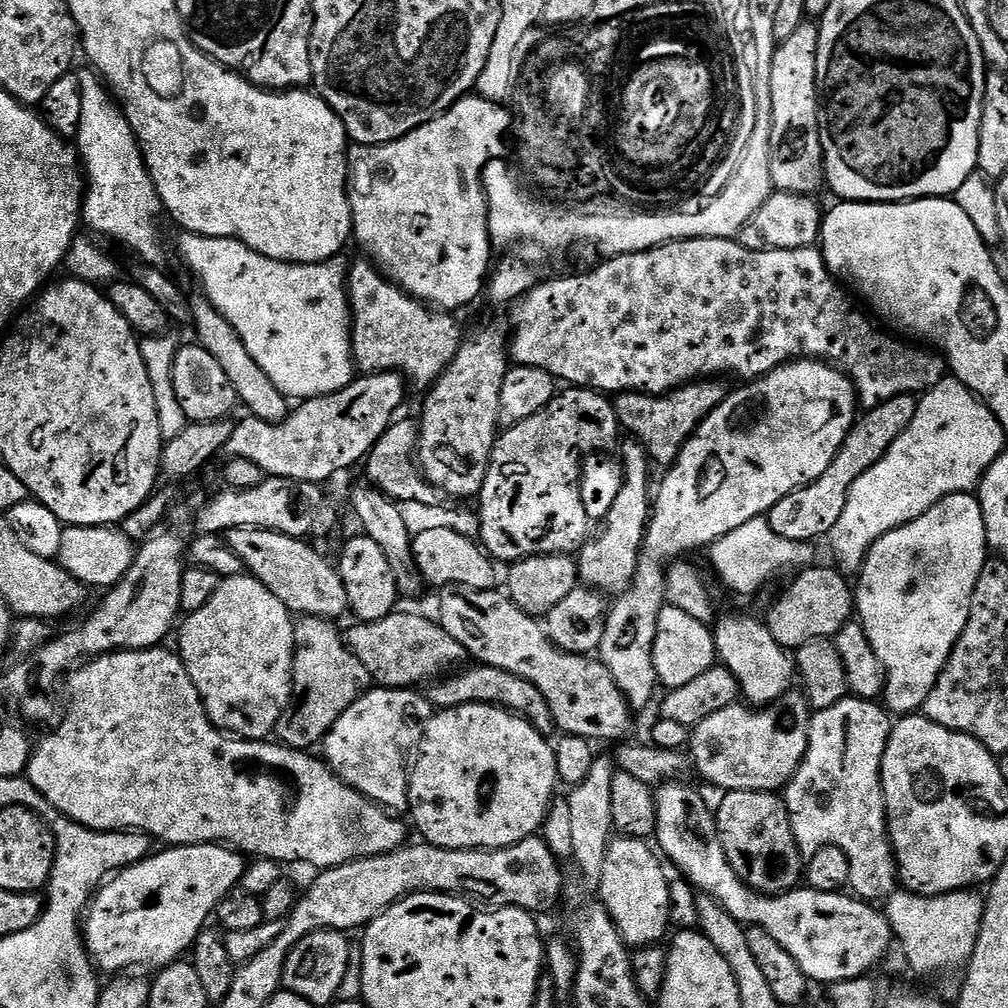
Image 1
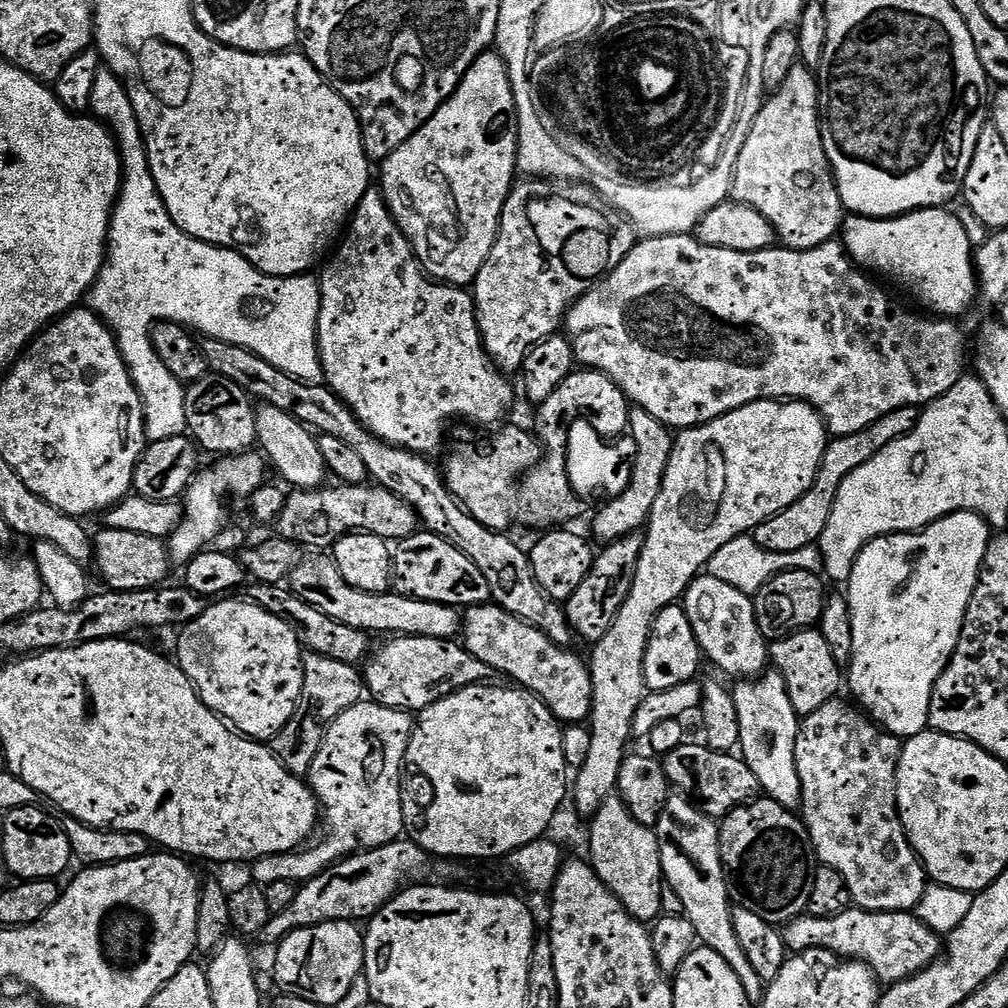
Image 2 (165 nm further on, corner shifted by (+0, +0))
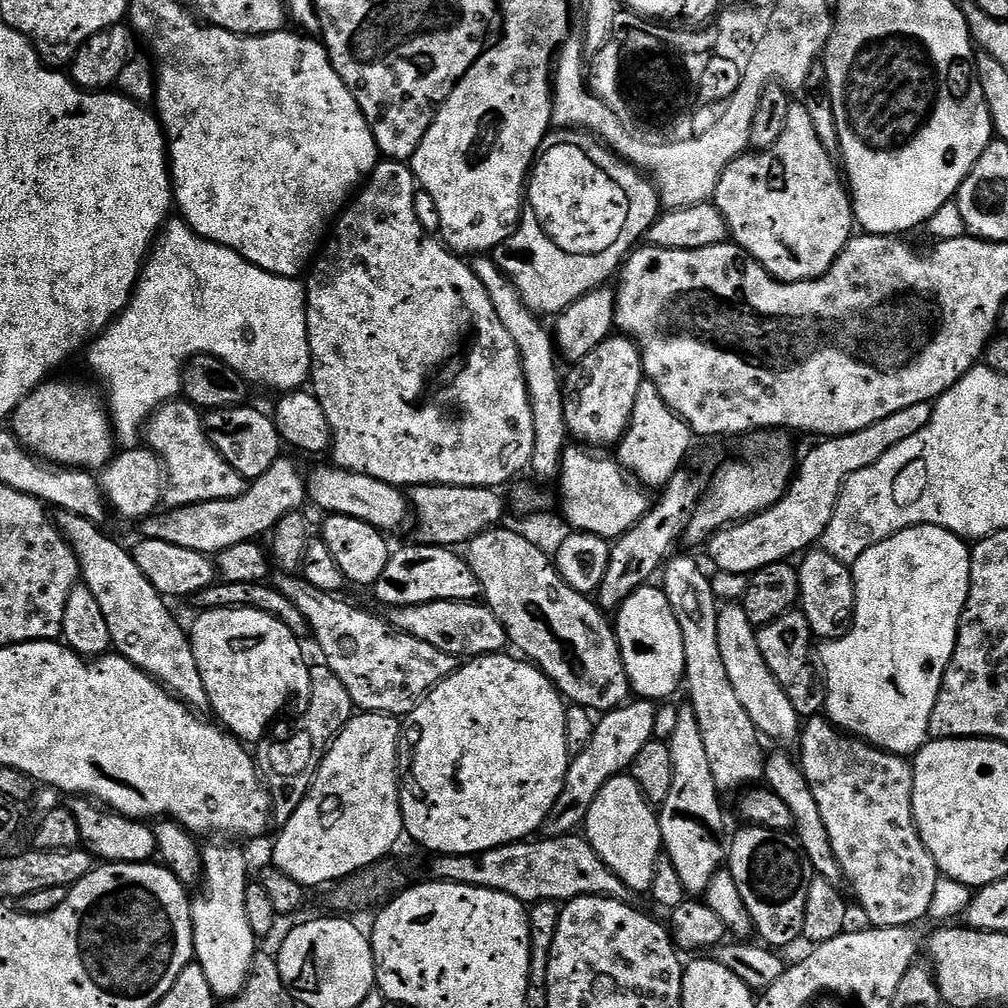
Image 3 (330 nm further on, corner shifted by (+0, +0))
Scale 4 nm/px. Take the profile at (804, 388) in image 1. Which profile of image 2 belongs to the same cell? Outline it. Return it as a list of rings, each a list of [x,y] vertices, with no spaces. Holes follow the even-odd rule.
[[[759,400],[758,402],[750,402],[738,410],[730,410],[730,414],[722,414],[722,418],[714,418],[710,422],[698,425],[696,428],[685,428],[675,437],[672,453],[670,454],[670,462],[666,466],[666,474],[662,478],[662,490],[658,490],[658,498],[654,498],[654,506],[651,514],[648,515],[646,531],[643,533],[644,545],[642,546],[642,554],[638,558],[638,570],[634,570],[634,586],[630,586],[630,594],[626,594],[626,602],[622,602],[614,622],[610,622],[610,630],[606,630],[606,634],[602,634],[600,641],[591,649],[592,714],[590,727],[592,733],[590,734],[590,755],[586,757],[586,762],[575,773],[574,779],[570,784],[570,800],[576,803],[575,811],[580,816],[584,818],[595,816],[600,807],[616,792],[618,770],[622,770],[622,762],[629,751],[628,740],[631,741],[633,739],[632,723],[634,722],[634,714],[638,714],[638,706],[644,701],[646,695],[644,659],[646,658],[646,646],[650,638],[650,630],[654,626],[658,614],[662,614],[662,610],[666,610],[666,606],[677,603],[683,597],[684,592],[692,585],[693,580],[707,569],[710,558],[714,558],[714,554],[718,554],[718,550],[722,550],[722,546],[726,546],[726,542],[751,533],[762,522],[766,522],[772,516],[777,516],[782,510],[786,510],[794,502],[798,502],[798,498],[802,498],[802,494],[806,494],[806,490],[810,490],[810,486],[816,481],[816,475],[824,457],[824,451],[828,448],[829,439],[830,433],[824,427],[824,419],[820,417],[820,413],[802,400]]]

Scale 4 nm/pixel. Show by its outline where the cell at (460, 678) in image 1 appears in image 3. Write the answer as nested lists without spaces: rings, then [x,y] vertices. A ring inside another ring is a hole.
[[[280,574],[277,575],[277,577],[277,580],[274,580],[274,587],[276,591],[282,593],[282,595],[284,595],[286,598],[290,598],[298,606],[298,610],[302,610],[304,621],[308,623],[310,629],[310,636],[313,636],[313,638],[316,639],[316,644],[318,647],[320,647],[321,654],[324,655],[321,656],[323,663],[327,664],[330,670],[334,670],[334,674],[338,674],[339,680],[342,681],[342,686],[346,686],[346,694],[350,694],[353,705],[355,705],[355,707],[359,709],[361,713],[377,712],[383,716],[395,716],[397,718],[403,718],[407,716],[409,712],[415,710],[416,705],[424,699],[424,695],[426,695],[433,686],[436,684],[441,684],[441,682],[445,680],[445,678],[447,678],[451,672],[456,671],[458,667],[457,657],[446,654],[442,650],[434,650],[434,646],[430,646],[430,642],[422,642],[418,638],[407,636],[407,634],[404,632],[390,630],[389,621],[385,619],[385,617],[383,620],[382,617],[375,616],[375,614],[372,612],[363,612],[362,609],[355,608],[354,605],[347,604],[346,601],[340,600],[344,598],[337,598],[335,595],[333,595],[333,593],[318,590],[318,586],[314,586],[309,580],[301,578],[299,575]]]

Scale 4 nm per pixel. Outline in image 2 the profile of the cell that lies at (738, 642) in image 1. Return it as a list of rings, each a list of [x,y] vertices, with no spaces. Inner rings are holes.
[[[768,670],[755,678],[741,679],[737,684],[740,685],[737,688],[733,687],[731,694],[734,698],[734,710],[738,710],[739,755],[744,757],[746,766],[750,766],[750,770],[754,770],[754,775],[757,776],[760,783],[760,791],[767,799],[778,802],[784,808],[799,809],[802,784],[798,778],[796,747],[802,718],[794,710],[794,706],[790,702],[790,694],[786,694],[786,682],[782,682],[782,674]]]

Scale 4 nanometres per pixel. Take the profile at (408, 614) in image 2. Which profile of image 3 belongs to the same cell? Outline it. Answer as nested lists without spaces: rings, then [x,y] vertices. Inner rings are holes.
[[[439,600],[393,608],[390,612],[390,624],[395,631],[404,632],[422,642],[430,642],[434,650],[442,650],[457,658],[494,656],[503,653],[510,644],[507,628],[483,602]]]

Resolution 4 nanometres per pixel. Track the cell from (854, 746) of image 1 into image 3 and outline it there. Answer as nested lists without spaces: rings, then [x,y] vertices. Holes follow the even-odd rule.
[[[823,715],[811,717],[803,725],[802,731],[798,737],[798,749],[800,748],[800,757],[798,756],[798,763],[801,768],[804,770],[804,777],[806,778],[806,782],[810,786],[810,790],[814,794],[814,802],[818,802],[818,810],[822,813],[822,822],[826,822],[826,834],[830,834],[830,846],[834,850],[834,854],[838,858],[838,862],[842,866],[842,870],[844,871],[844,880],[846,884],[849,884],[852,887],[851,895],[854,897],[856,895],[856,900],[860,903],[860,908],[864,911],[864,916],[869,925],[873,928],[907,928],[909,926],[919,925],[919,920],[922,921],[927,917],[928,911],[930,910],[930,901],[934,898],[934,886],[938,886],[938,882],[942,878],[942,873],[939,868],[936,867],[936,863],[934,862],[934,858],[930,855],[930,853],[926,850],[926,846],[922,842],[922,838],[918,834],[918,830],[916,829],[916,819],[914,818],[914,810],[912,809],[912,795],[914,794],[914,774],[912,773],[912,764],[909,763],[907,759],[903,756],[896,756],[892,752],[883,752],[881,748],[876,748],[873,744],[868,744],[866,741],[860,739],[859,736],[849,736],[846,732],[841,732],[839,728],[836,727],[835,724],[832,723],[831,720],[825,718]]]

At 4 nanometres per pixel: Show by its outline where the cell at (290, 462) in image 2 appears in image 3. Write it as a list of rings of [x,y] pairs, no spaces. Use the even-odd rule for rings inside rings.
[[[327,466],[316,471],[313,476],[307,477],[308,500],[316,503],[318,507],[328,516],[349,516],[350,518],[358,518],[362,522],[366,522],[370,526],[379,528],[385,534],[392,534],[396,526],[400,525],[404,518],[408,518],[410,514],[410,500],[407,495],[404,496],[399,487],[395,484],[387,484],[378,478],[370,478],[370,474],[358,474],[351,472],[345,468],[335,466]]]

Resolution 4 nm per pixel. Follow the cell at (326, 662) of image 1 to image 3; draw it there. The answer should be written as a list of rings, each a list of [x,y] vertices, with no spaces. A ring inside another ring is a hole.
[[[323,662],[313,663],[308,669],[310,674],[310,702],[299,713],[296,725],[289,736],[281,740],[265,738],[255,745],[254,759],[256,767],[268,790],[268,801],[272,804],[270,813],[277,825],[290,822],[294,810],[306,798],[308,787],[312,785],[313,769],[319,765],[328,745],[335,740],[354,715],[354,705],[350,694],[346,694],[346,686],[342,686],[338,674],[330,670]]]

